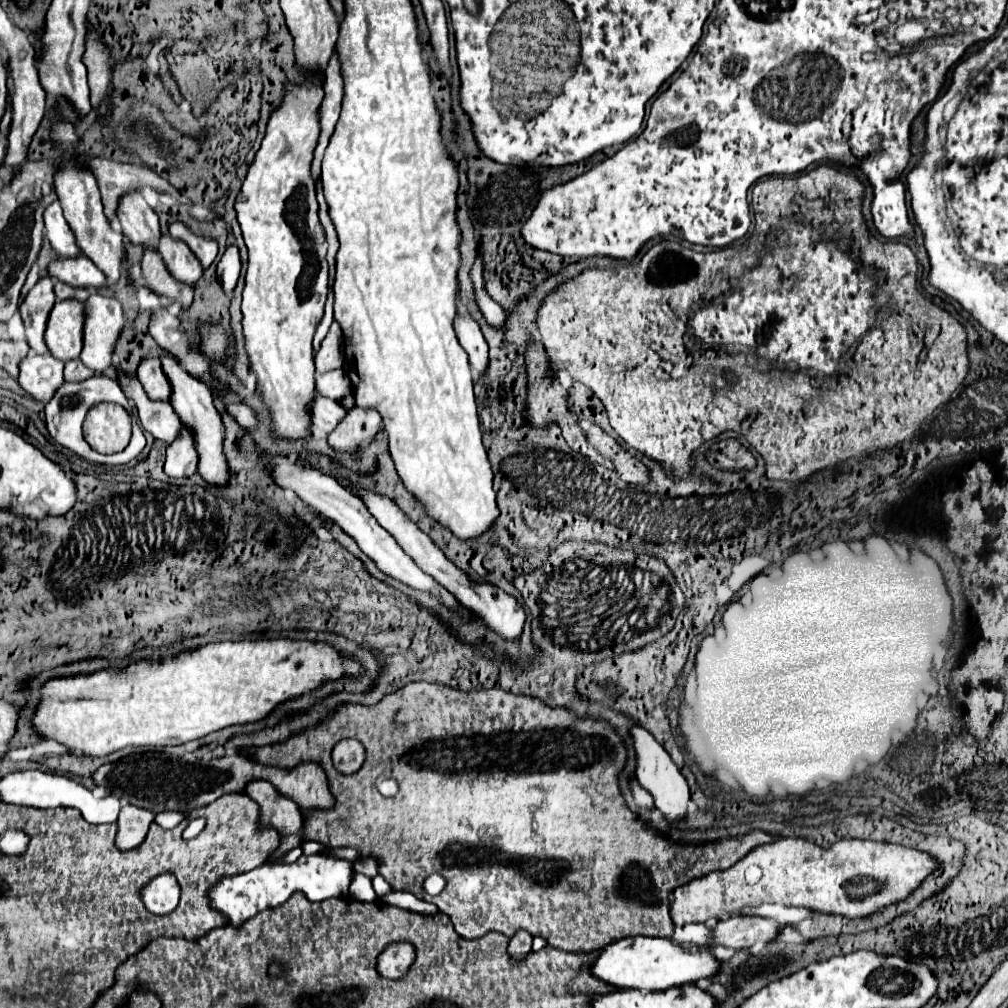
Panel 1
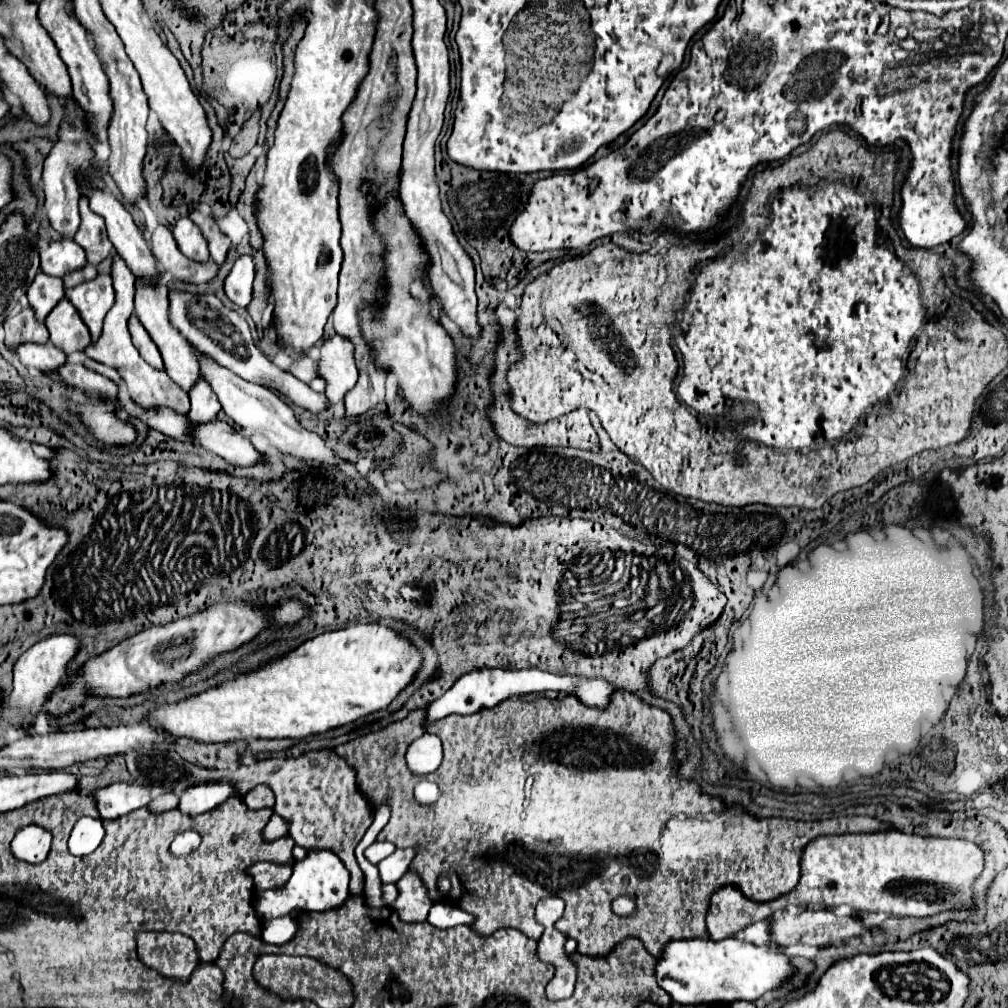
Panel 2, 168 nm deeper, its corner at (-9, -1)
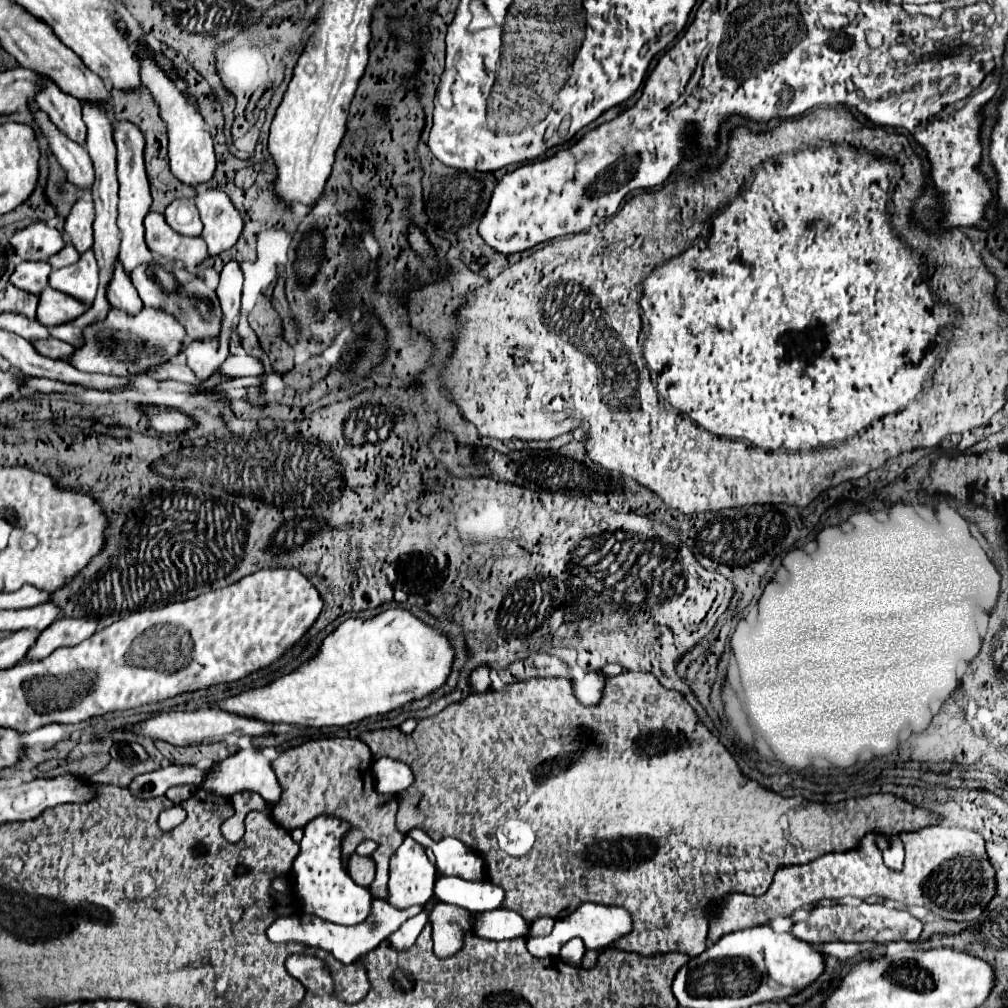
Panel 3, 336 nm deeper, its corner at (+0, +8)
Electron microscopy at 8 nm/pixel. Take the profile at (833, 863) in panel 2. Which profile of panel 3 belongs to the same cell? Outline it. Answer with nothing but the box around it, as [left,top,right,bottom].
[710,825,996,943]

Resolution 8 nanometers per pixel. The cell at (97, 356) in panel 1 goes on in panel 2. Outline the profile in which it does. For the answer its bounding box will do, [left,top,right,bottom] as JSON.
[67,274,115,344]

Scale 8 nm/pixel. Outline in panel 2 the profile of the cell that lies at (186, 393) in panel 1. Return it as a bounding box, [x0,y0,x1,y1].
[135,272,199,392]

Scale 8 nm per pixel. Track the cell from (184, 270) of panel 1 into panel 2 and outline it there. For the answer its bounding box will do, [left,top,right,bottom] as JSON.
[173,218,209,264]

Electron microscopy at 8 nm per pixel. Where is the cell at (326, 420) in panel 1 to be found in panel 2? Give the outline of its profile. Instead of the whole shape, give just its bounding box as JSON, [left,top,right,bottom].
[169,290,331,414]

